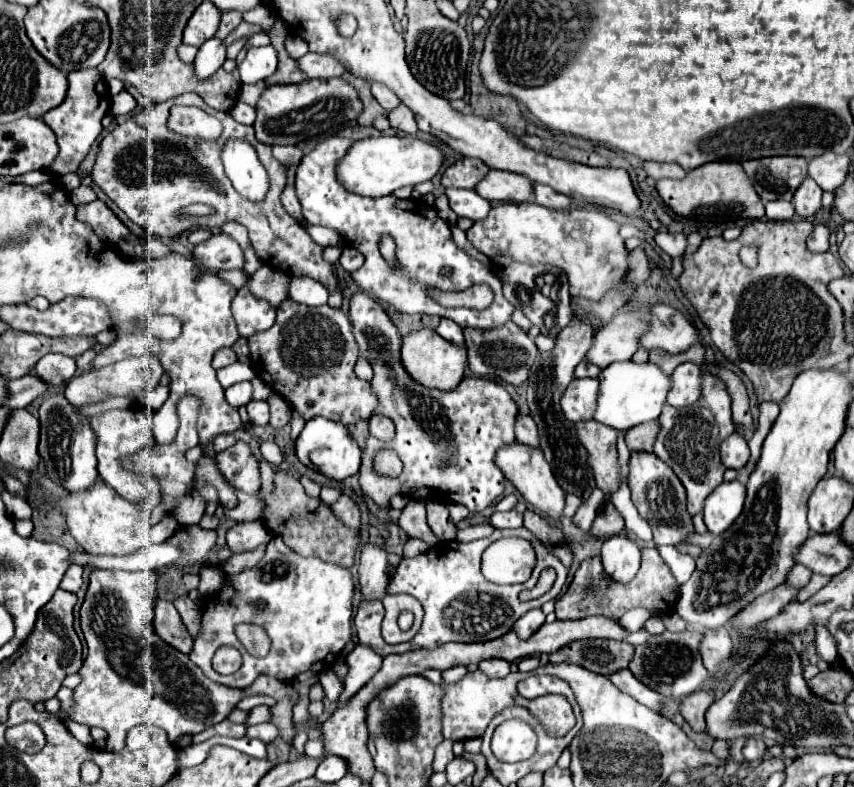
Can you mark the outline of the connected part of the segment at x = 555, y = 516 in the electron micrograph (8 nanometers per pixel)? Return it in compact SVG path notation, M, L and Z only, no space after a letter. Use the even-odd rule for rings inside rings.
M515 443L511 447L501 449L495 457L495 463L499 463L499 469L503 471L503 475L517 487L517 491L523 495L523 499L537 513L541 513L547 519L559 523L559 519L563 517L563 509L565 509L565 491L555 481L553 471L551 471L549 463L545 461L541 449L531 449L531 447L525 447L521 443Z

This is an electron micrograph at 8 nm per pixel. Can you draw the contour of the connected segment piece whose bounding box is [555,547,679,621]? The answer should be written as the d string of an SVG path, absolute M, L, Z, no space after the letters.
M645 547L643 549L643 559L641 559L641 569L631 579L631 583L619 583L605 575L601 557L591 557L581 563L581 567L575 571L575 577L567 589L565 595L561 595L555 603L555 615L559 621L575 621L575 619L585 619L591 615L607 615L611 619L619 619L625 611L643 607L653 613L669 615L675 611L675 601L679 595L679 585L675 577L671 575L669 567L661 559L655 547Z

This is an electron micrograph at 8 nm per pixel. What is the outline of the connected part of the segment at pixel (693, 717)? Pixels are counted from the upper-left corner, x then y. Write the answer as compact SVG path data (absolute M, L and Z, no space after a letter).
M705 691L693 693L683 699L681 713L689 721L693 731L697 731L697 733L705 731L705 713L707 713L707 707L711 705L711 701L713 701L711 693L705 693Z

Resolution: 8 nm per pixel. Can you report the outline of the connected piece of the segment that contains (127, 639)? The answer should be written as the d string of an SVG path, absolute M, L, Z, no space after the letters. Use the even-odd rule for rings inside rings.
M93 569L81 607L81 629L89 653L79 669L83 679L75 687L75 709L71 717L87 727L105 729L109 733L109 751L121 751L127 731L141 723L153 723L165 729L169 743L173 743L181 735L195 735L221 723L247 695L265 693L275 699L293 697L297 701L299 693L291 685L269 675L259 675L247 689L231 689L215 683L207 679L187 655L163 643L153 631L155 583L157 575L153 571L129 573Z

